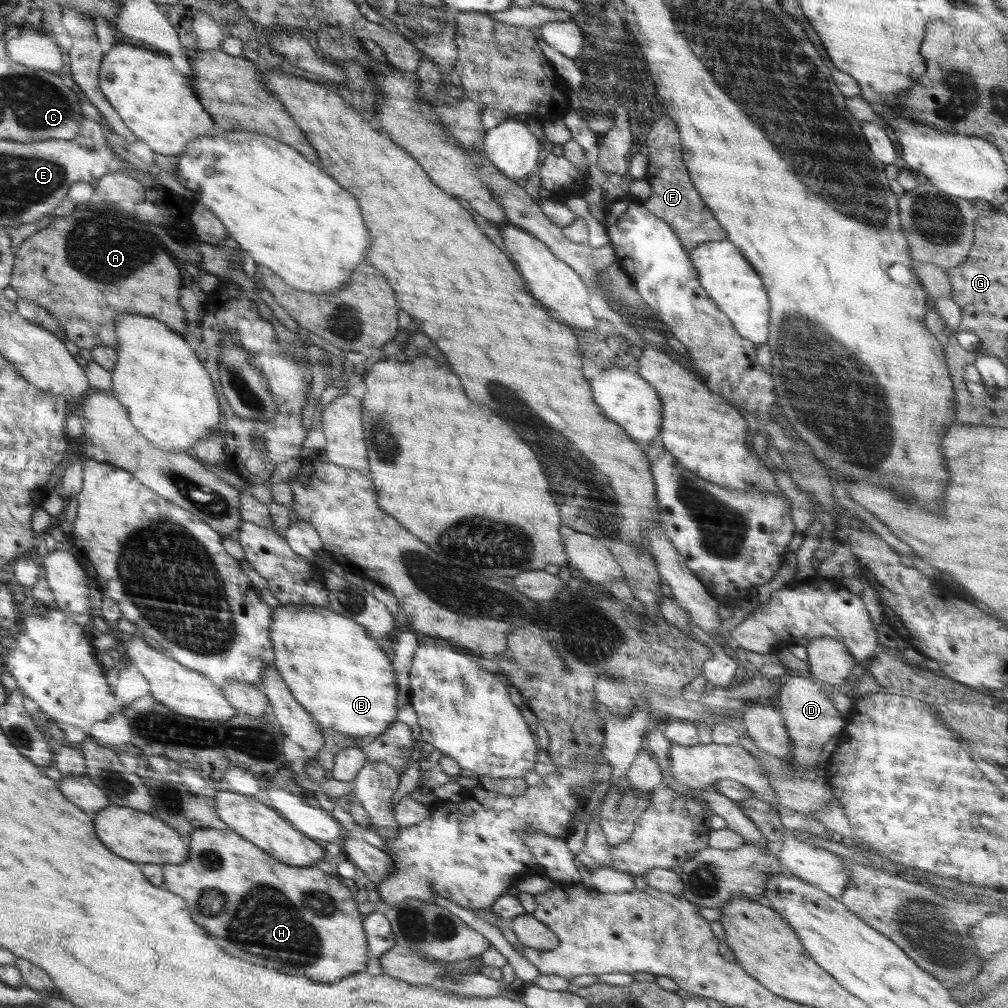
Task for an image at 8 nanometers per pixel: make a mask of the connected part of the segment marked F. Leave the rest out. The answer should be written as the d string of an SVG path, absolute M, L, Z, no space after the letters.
M666 114L651 126L647 134L648 168L644 180L652 187L651 195L641 205L658 218L667 222L683 247L692 251L704 242L721 241L726 232L714 218L713 212L705 205L694 189L690 175L683 161L682 143L677 124Z

